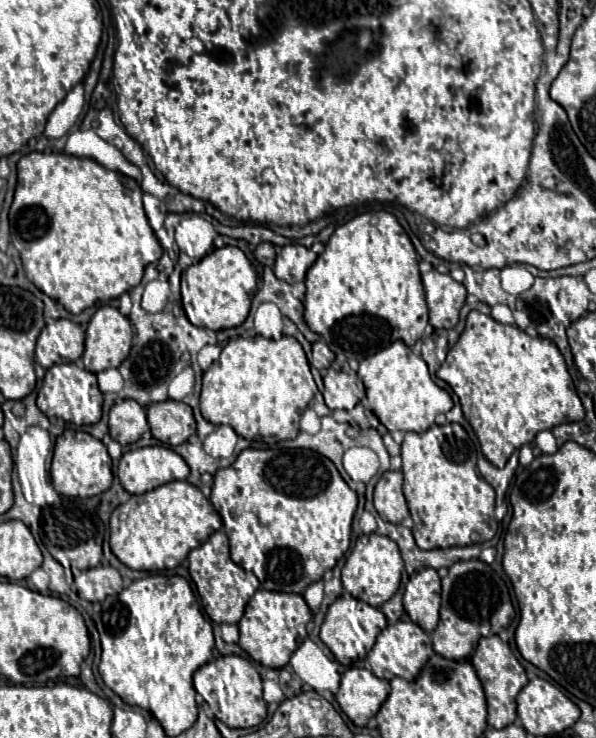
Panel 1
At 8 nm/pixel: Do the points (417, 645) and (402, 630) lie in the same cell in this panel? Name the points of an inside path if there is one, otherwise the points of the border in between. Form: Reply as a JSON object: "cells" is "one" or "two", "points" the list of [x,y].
{"cells":"one","points":[[410,643]]}

